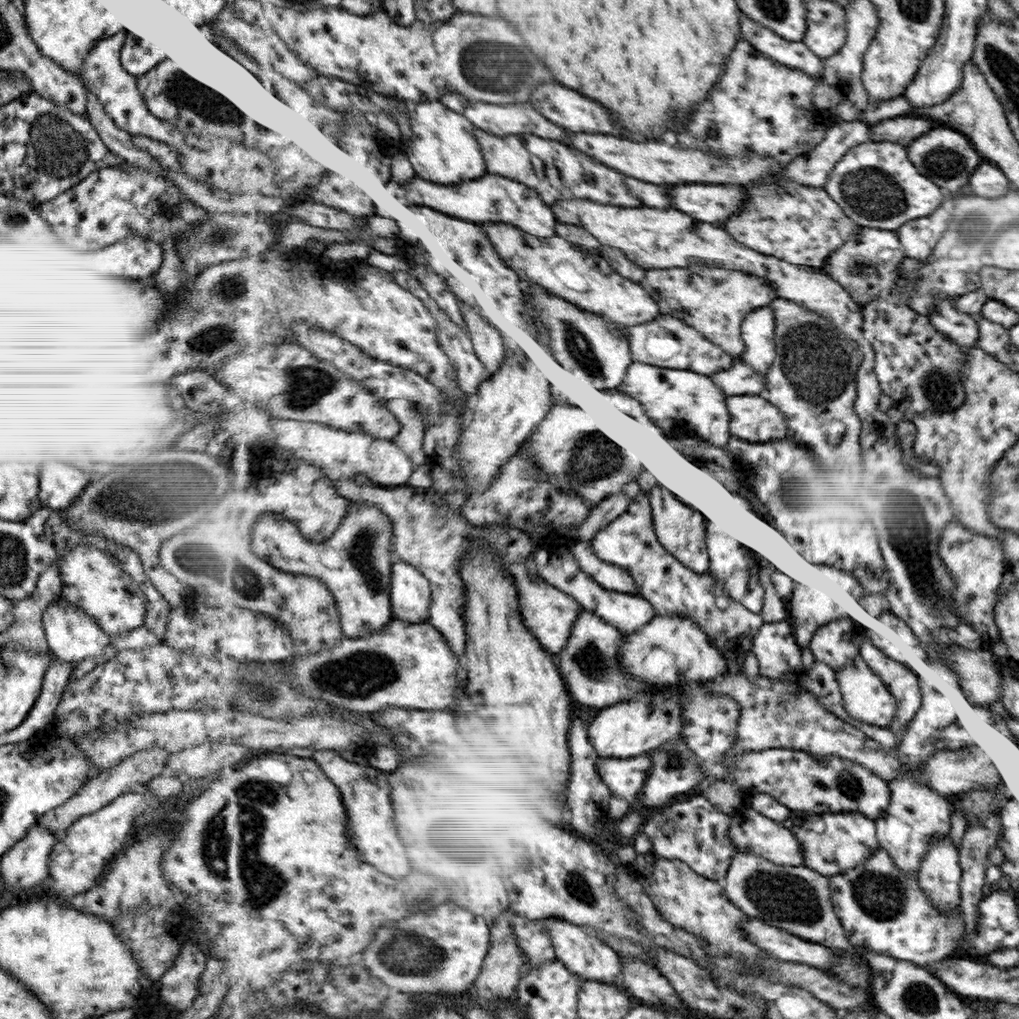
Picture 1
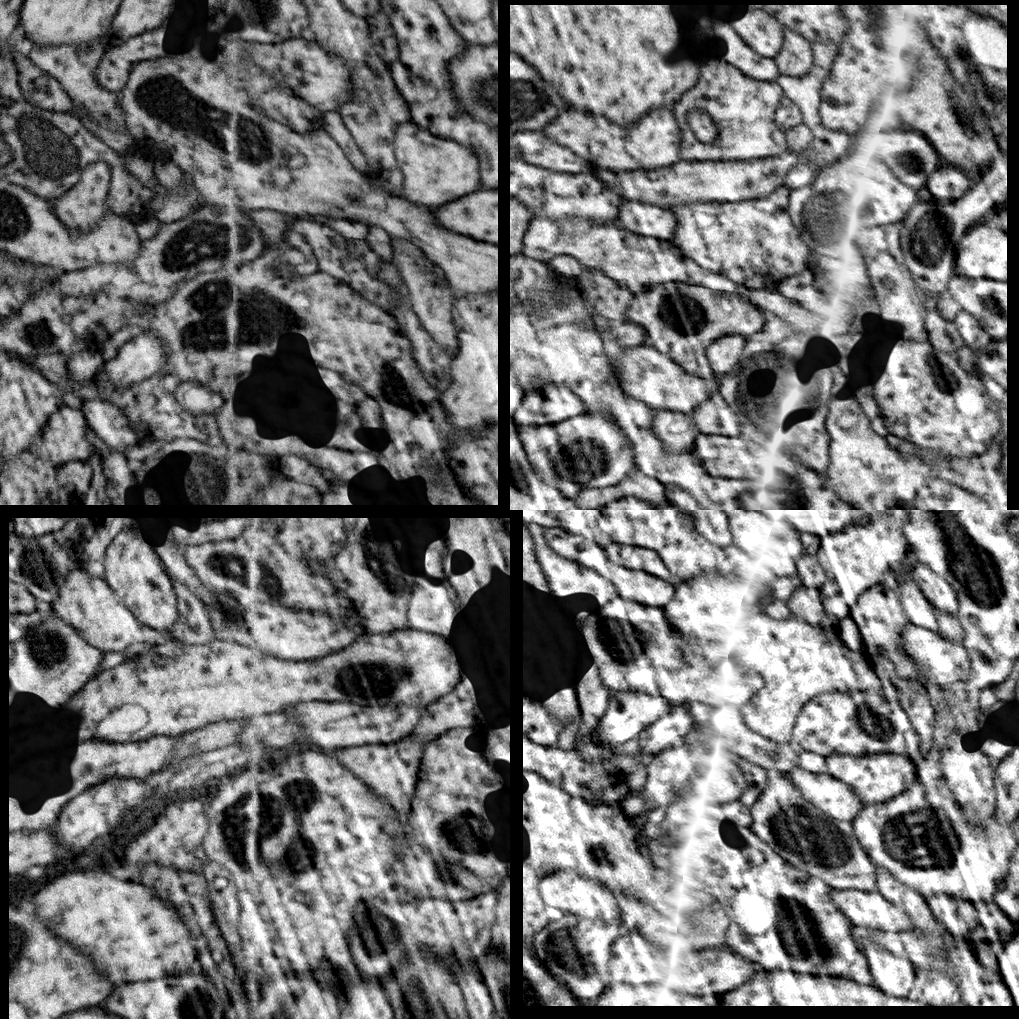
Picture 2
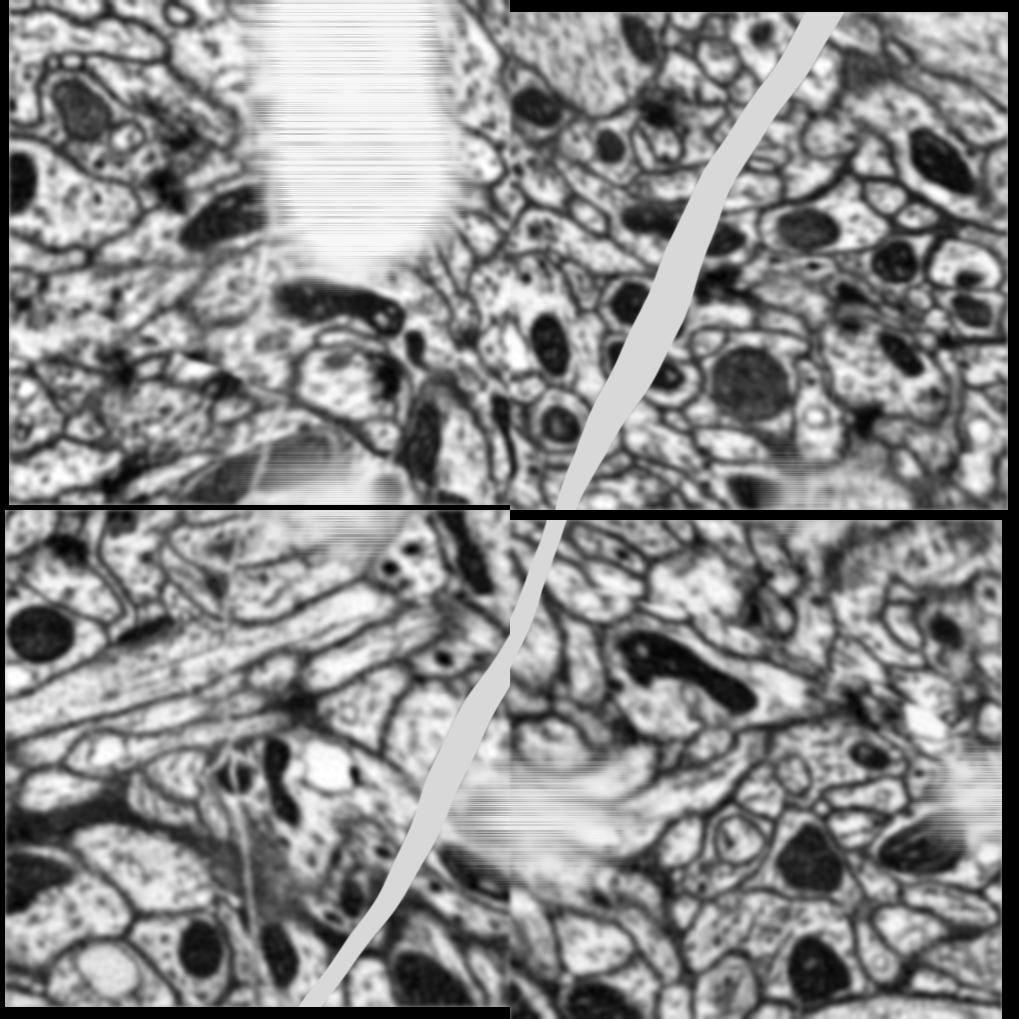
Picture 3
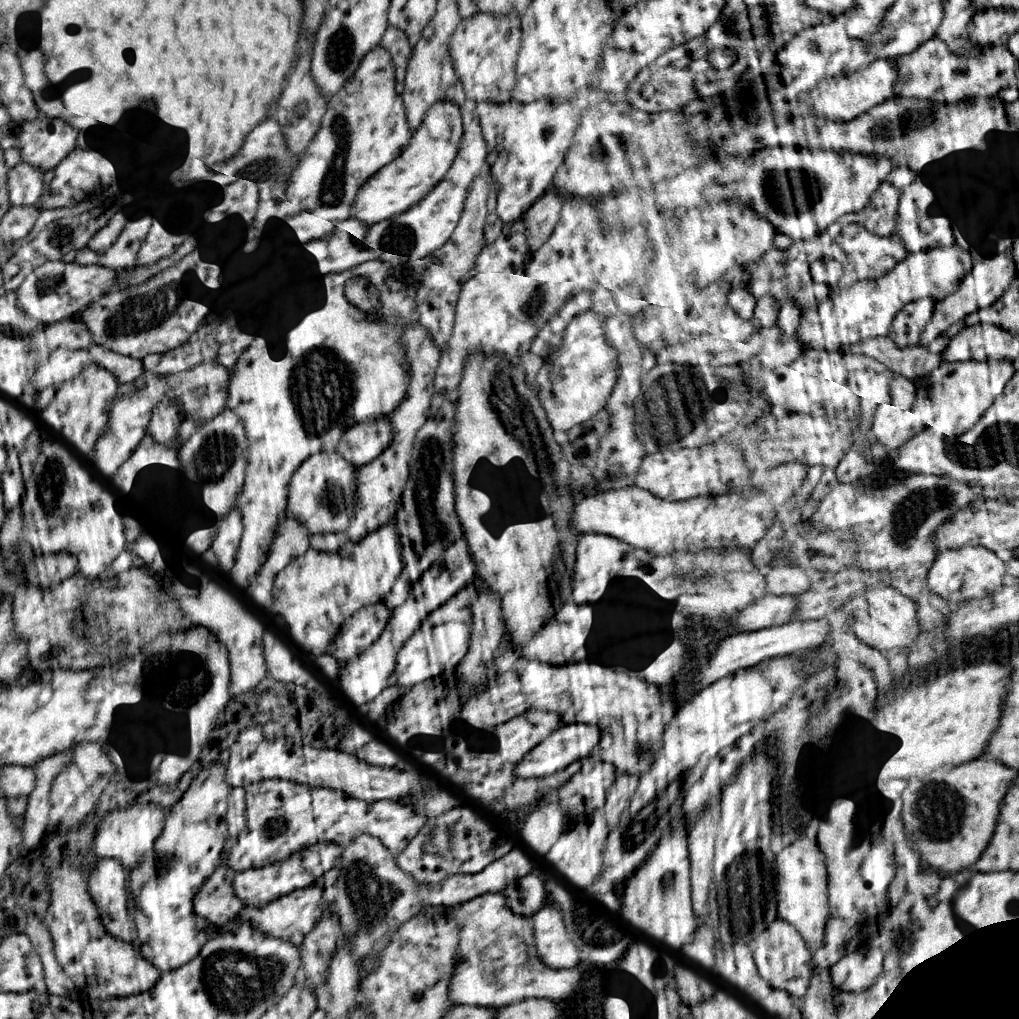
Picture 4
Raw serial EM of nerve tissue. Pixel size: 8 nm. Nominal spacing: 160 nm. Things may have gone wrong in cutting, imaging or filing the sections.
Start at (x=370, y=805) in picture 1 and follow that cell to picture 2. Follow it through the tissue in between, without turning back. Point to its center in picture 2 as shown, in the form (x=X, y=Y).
(x=393, y=771)

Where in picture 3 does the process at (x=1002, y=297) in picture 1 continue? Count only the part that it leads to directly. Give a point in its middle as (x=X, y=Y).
(x=976, y=310)

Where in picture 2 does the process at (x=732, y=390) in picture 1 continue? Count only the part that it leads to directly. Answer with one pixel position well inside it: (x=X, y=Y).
(x=716, y=417)

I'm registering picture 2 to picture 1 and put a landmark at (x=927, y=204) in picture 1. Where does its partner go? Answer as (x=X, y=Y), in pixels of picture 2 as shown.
(x=890, y=207)

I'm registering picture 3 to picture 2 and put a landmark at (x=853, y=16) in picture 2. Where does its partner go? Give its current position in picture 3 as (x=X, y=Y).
(x=835, y=55)

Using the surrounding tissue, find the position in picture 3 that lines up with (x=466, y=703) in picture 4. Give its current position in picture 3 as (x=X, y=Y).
(x=609, y=674)

